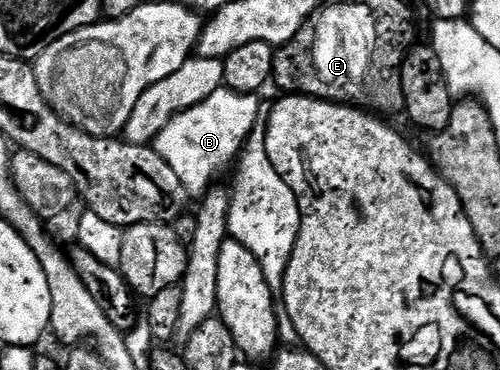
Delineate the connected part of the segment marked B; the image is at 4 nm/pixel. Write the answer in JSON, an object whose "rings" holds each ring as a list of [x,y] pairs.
{"rings":[[[221,88],[204,103],[176,115],[158,132],[158,137],[152,143],[159,155],[176,171],[180,183],[184,183],[187,194],[191,198],[205,197],[207,189],[211,188],[214,176],[225,165],[233,166],[241,154],[250,133],[260,123],[258,112],[262,105],[259,98],[252,93],[234,93],[231,89]]]}

